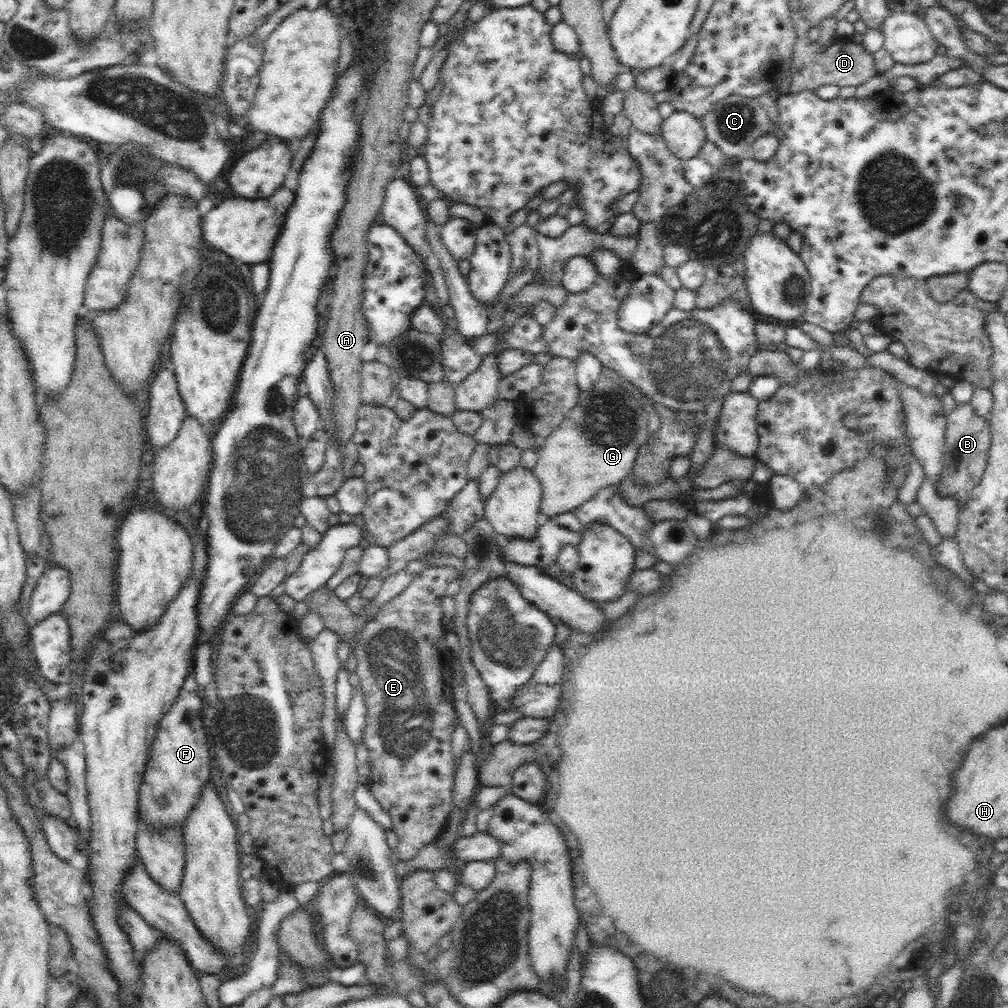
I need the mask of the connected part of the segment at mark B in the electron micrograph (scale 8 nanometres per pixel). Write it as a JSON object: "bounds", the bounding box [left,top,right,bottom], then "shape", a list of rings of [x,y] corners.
{"bounds":[935,403,990,506],"shape":[[[970,403],[957,404],[947,416],[942,471],[935,481],[937,493],[941,497],[954,497],[959,506],[964,504],[970,497],[970,491],[980,485],[988,464],[990,442],[990,425],[986,418],[976,415]]]}

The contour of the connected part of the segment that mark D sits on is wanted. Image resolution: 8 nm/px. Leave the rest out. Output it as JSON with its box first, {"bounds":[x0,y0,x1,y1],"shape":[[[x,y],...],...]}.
{"bounds":[790,24,877,93],"shape":[[[802,24],[796,26],[798,41],[794,43],[793,60],[791,66],[790,93],[801,93],[802,90],[816,91],[824,84],[837,84],[839,87],[860,86],[866,84],[877,73],[874,70],[874,57],[868,53],[862,42],[855,36],[837,36],[829,47],[824,48],[818,42],[811,42],[808,32],[802,28]]]}

